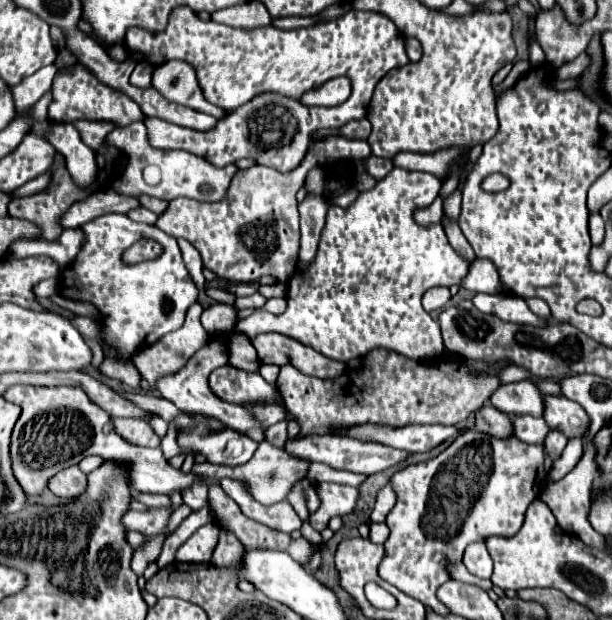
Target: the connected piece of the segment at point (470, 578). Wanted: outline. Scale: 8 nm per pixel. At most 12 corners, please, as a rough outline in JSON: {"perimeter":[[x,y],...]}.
{"perimeter":[[462,563],[450,567],[452,579],[476,583],[480,587],[490,587],[472,573],[468,573]]}

